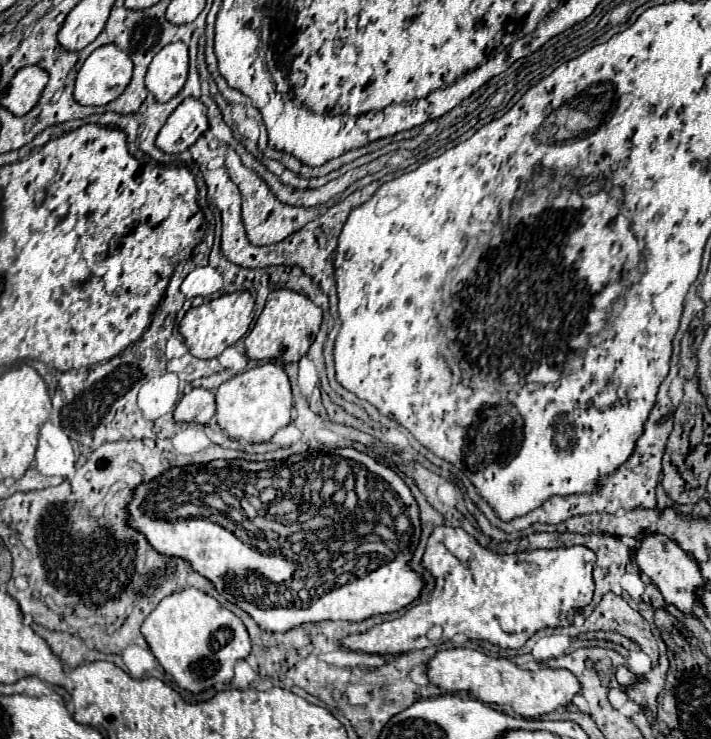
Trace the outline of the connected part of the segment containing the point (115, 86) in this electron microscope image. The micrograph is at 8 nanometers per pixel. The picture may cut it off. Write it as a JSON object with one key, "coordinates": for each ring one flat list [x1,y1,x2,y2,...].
{"coordinates":[[102,45,84,61,82,69,78,71,74,99,80,105,108,105,126,91,130,79,132,79,132,59,116,45]]}

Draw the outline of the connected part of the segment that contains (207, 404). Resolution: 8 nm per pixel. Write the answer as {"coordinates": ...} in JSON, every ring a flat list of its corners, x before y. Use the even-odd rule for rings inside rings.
{"coordinates":[[190,389,182,395,174,409,176,423,210,423,214,415,214,393,208,389]]}

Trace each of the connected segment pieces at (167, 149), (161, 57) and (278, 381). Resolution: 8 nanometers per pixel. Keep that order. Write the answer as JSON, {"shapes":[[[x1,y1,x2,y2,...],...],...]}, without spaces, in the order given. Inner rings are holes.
{"shapes":[[[184,99,168,117,156,137,156,147,164,153,182,153,192,147,208,131,208,115,198,99]],[[178,41,166,45,150,63,146,73,146,89,156,97,156,101,166,103,180,89,188,77,188,47]],[[264,363,248,369,216,389,216,423,232,439,244,439,248,443,266,443,272,435,290,423,292,391,288,375,278,363]]]}

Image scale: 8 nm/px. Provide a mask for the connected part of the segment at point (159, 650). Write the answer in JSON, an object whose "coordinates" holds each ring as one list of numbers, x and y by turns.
{"coordinates":[[182,589,164,597,144,619,142,635,154,657,174,681,192,693,210,689,216,683,230,683,234,665,250,653,250,639,244,623,212,595,200,589]]}

